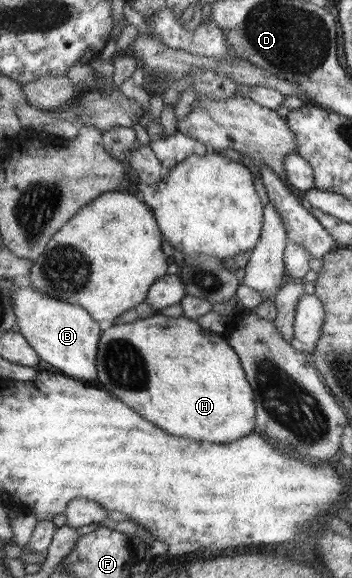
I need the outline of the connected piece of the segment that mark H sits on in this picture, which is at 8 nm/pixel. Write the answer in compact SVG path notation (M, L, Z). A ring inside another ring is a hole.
M158 313L145 319L138 319L136 322L105 325L102 330L102 339L99 341L98 359L95 364L100 371L98 383L104 385L104 389L108 389L108 393L112 393L114 397L120 397L120 401L124 401L126 405L132 405L132 409L136 409L136 413L140 413L140 417L148 417L148 421L152 421L156 427L164 429L166 433L172 433L174 437L186 437L186 439L207 441L208 443L233 443L233 441L251 435L256 427L254 425L254 407L256 407L254 391L247 380L239 354L235 352L235 348L227 341L225 335L202 329L198 322L191 318L166 317Z

